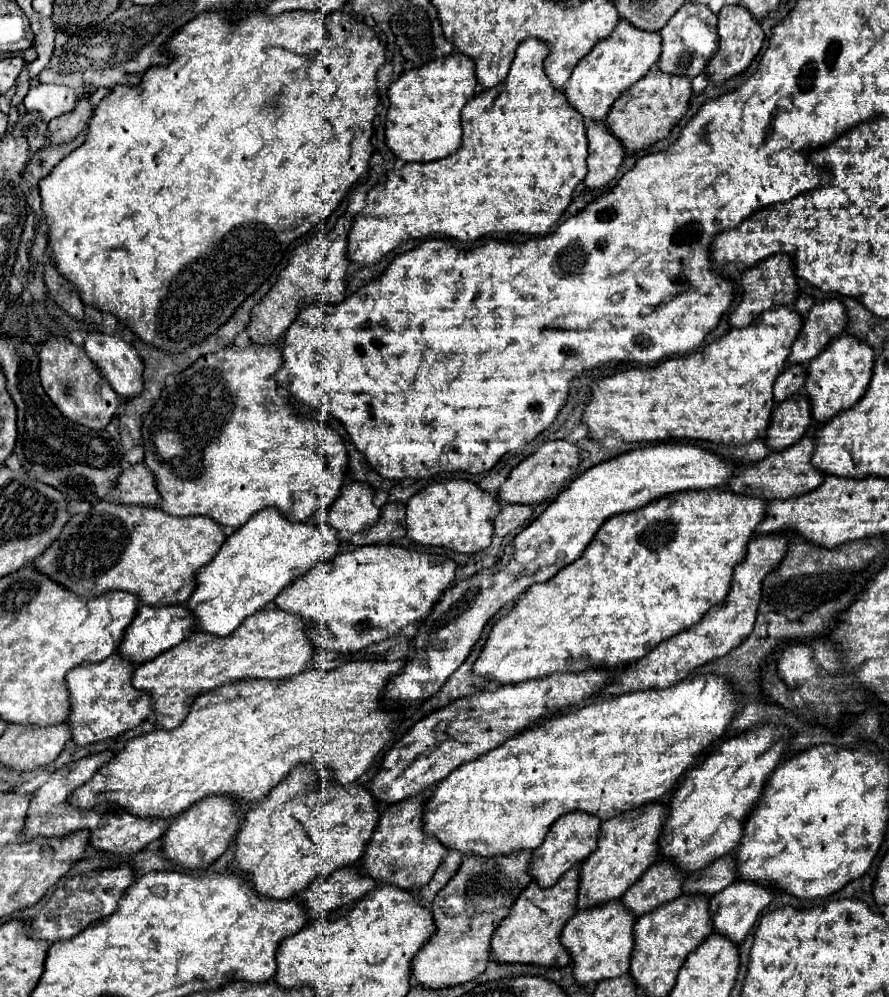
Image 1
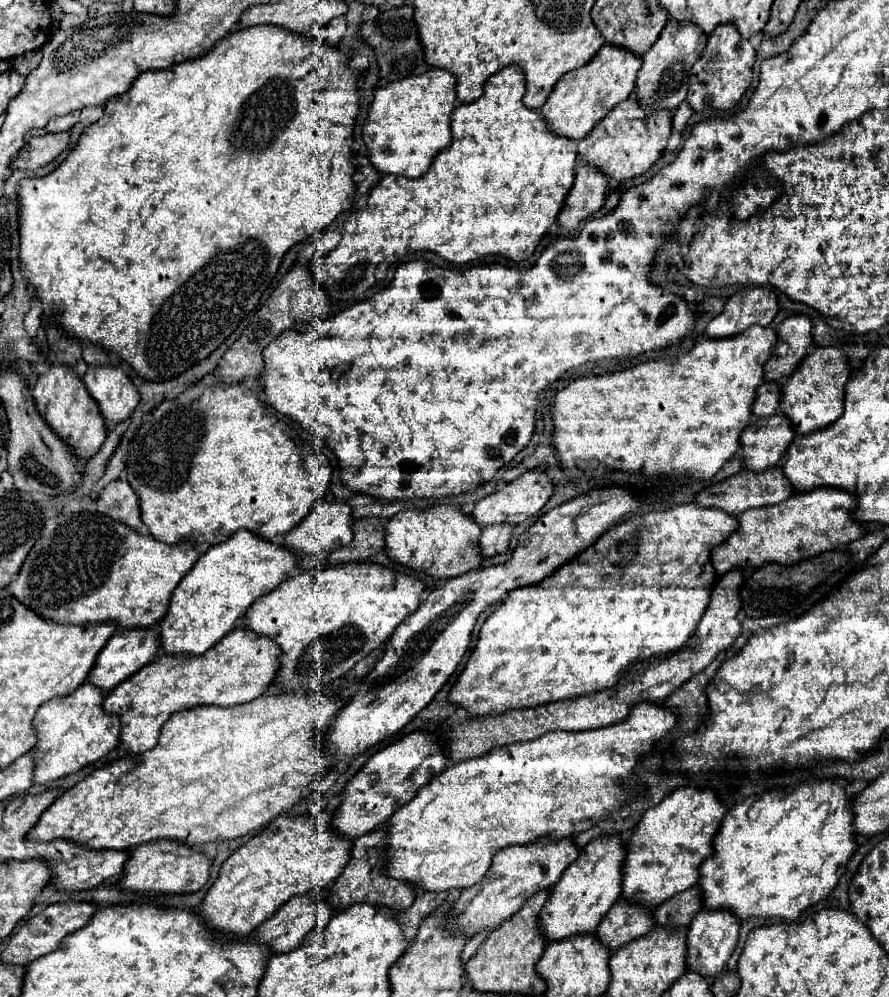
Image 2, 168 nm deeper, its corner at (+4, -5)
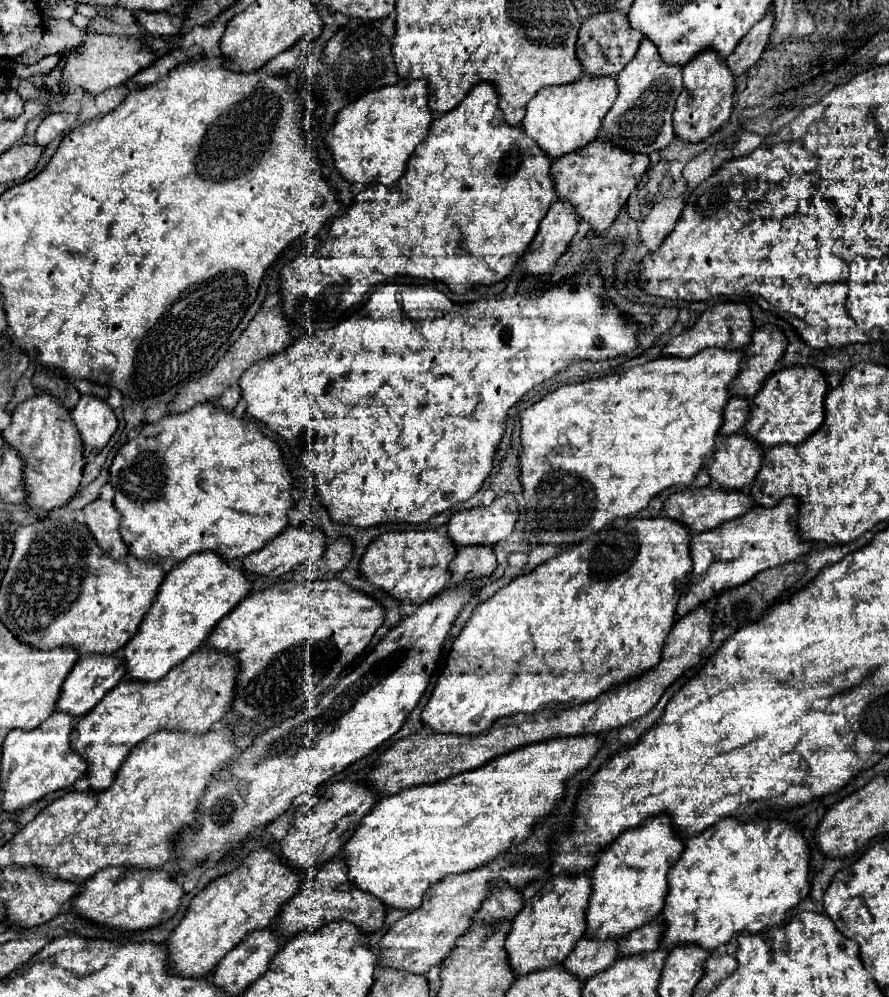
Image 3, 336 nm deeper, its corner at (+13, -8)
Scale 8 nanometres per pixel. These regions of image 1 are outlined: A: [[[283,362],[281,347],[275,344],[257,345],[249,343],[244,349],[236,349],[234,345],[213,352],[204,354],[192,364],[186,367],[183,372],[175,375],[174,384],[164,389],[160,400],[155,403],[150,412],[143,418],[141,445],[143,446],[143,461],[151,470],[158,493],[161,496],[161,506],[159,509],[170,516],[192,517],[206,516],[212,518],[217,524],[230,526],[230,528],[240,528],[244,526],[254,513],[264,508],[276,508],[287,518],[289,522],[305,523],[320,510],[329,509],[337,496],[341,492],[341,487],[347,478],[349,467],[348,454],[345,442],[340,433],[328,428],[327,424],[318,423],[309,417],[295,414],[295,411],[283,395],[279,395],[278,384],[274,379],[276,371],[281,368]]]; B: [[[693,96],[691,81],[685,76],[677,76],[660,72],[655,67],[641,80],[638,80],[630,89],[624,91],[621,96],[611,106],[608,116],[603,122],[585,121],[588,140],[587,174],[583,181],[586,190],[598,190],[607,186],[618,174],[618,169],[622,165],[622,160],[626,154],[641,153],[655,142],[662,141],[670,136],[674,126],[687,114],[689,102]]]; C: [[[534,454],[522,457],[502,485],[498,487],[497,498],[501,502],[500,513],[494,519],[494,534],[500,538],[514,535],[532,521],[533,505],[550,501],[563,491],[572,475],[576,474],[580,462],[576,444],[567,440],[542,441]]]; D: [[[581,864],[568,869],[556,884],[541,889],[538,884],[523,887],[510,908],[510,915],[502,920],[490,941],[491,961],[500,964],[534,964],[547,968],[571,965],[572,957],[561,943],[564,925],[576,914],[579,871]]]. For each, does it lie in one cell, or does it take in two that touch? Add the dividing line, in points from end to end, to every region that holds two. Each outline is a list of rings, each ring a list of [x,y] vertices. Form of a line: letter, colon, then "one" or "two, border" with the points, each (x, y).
A: one
B: two, border (603, 120), (604, 126), (619, 141), (626, 153)
C: two, border (502, 504), (504, 502), (521, 503), (532, 506)
D: one

